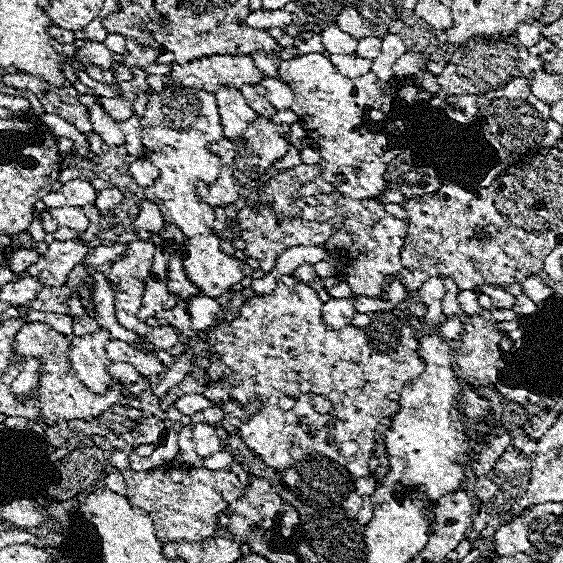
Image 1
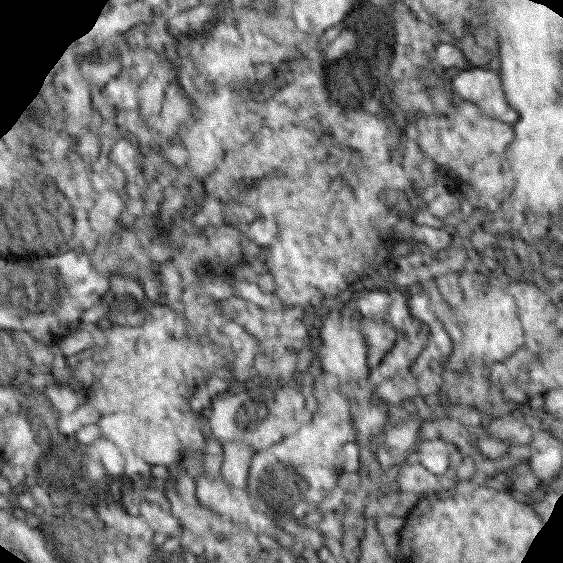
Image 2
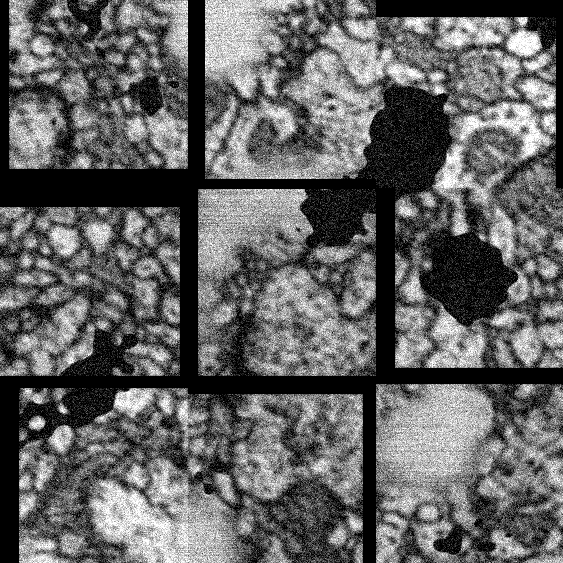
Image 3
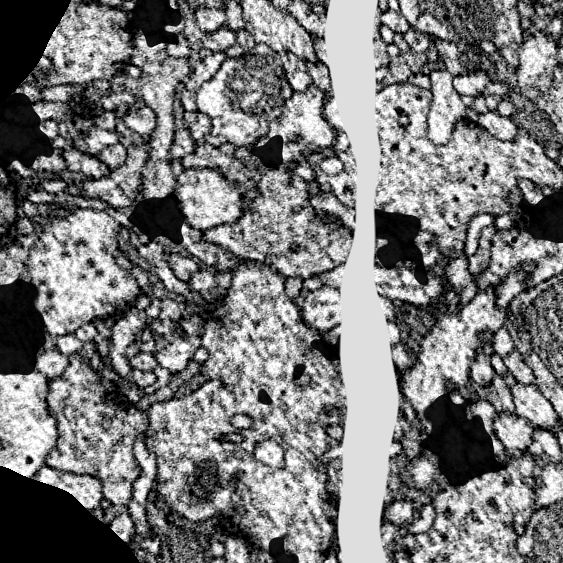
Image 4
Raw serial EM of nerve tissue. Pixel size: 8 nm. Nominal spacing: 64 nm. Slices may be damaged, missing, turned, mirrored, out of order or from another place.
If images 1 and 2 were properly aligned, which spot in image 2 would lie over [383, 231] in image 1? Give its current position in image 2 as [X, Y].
[182, 273]

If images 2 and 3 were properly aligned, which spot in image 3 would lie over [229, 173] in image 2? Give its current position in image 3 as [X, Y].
[419, 332]

